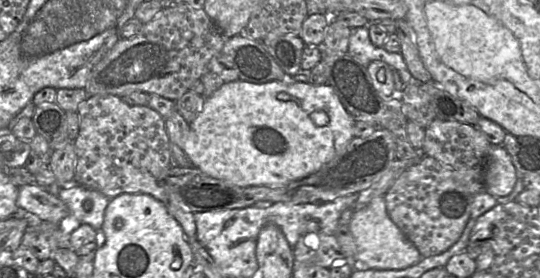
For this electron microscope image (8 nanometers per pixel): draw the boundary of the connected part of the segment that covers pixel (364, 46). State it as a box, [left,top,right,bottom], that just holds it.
[347,26,413,84]

